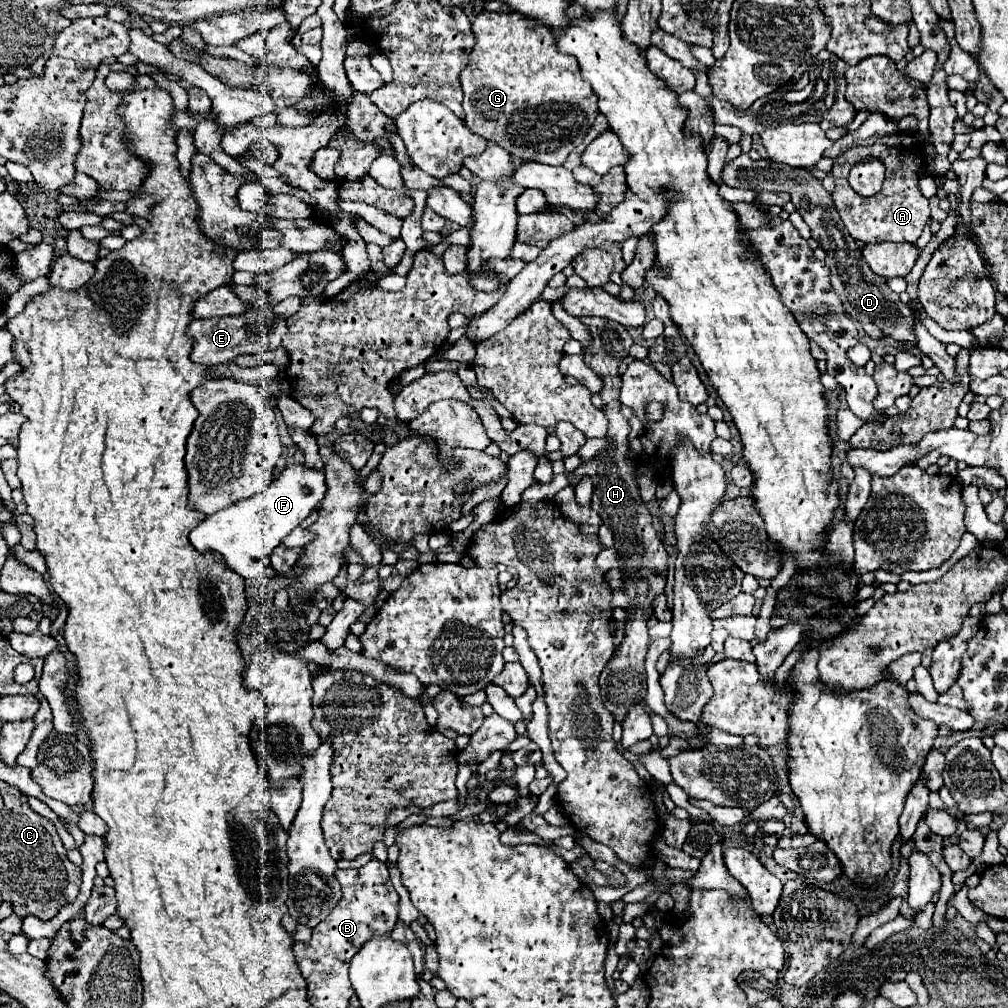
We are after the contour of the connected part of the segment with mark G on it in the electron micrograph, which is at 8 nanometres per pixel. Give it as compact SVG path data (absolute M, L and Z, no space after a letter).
M484 11L472 21L472 31L474 31L474 37L476 37L476 45L474 45L472 55L470 55L470 63L460 73L460 85L462 85L462 91L464 91L462 105L464 105L464 111L466 111L466 121L464 121L466 127L470 131L474 131L476 135L502 145L510 155L514 155L514 157L518 157L522 161L538 161L538 163L546 163L546 165L562 165L566 161L566 157L570 155L570 151L574 151L584 141L586 131L590 129L590 125L594 123L594 119L598 115L598 105L596 105L598 97L594 97L592 85L582 79L576 57L562 55L558 51L558 47L554 45L554 35L550 35L550 29L546 29L546 25L542 25L542 23L532 25L530 17L522 17L522 13L516 13L516 11L512 11L512 13Z

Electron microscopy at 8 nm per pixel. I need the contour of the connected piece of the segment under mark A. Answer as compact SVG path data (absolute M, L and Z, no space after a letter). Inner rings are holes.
M892 133L890 137L884 137L880 143L870 145L870 147L858 147L858 149L846 149L840 157L834 159L832 175L836 179L836 189L832 193L834 205L838 209L838 215L848 229L848 233L862 243L884 243L884 241L908 241L916 243L920 237L924 225L930 219L930 207L928 199L920 193L918 179L922 175L922 157L896 157L898 153L904 153L904 149L910 145L908 139L900 139L900 133ZM864 155L874 155L884 161L886 165L886 179L874 197L860 197L858 193L852 191L848 185L848 171L856 161L866 159Z

